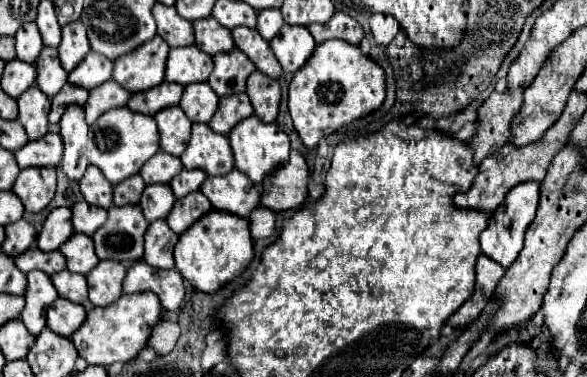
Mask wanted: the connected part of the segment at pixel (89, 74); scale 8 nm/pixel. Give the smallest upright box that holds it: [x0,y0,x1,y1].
[69,52,113,90]

